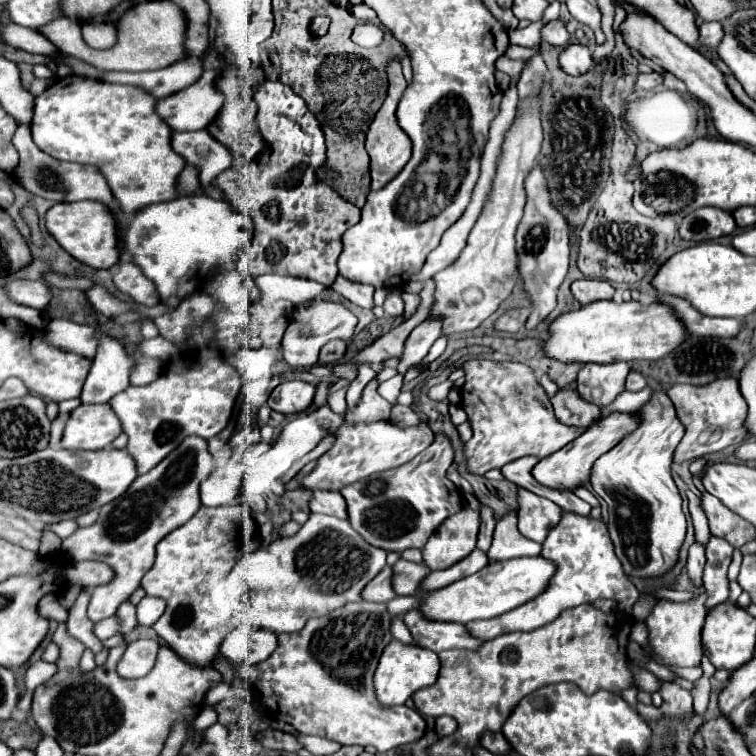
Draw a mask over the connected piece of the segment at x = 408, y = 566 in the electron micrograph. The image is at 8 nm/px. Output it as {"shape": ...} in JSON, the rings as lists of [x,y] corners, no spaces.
{"shape":[[[399,559],[393,567],[393,591],[397,595],[415,595],[417,593],[417,583],[425,579],[429,569],[425,563],[409,563]]]}

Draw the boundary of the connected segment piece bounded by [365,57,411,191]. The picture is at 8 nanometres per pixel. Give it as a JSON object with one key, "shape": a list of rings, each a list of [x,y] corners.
{"shape":[[[389,59],[387,65],[385,65],[385,71],[387,71],[387,79],[389,79],[389,89],[387,89],[387,99],[383,103],[383,107],[379,109],[379,113],[375,115],[375,121],[371,123],[369,131],[367,131],[367,141],[365,141],[365,147],[367,147],[367,153],[371,157],[371,189],[377,191],[381,187],[385,187],[405,165],[407,161],[411,159],[411,139],[405,135],[405,131],[399,127],[397,123],[397,105],[399,105],[399,99],[407,87],[407,81],[401,73],[401,65],[399,65],[399,59]]]}

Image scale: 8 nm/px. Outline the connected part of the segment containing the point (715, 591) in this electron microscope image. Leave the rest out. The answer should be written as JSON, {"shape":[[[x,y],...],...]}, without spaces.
{"shape":[[[711,537],[707,545],[707,565],[705,565],[705,575],[703,575],[707,609],[721,605],[729,599],[727,567],[731,563],[731,553],[733,553],[733,547],[729,543],[725,543],[723,539]]]}

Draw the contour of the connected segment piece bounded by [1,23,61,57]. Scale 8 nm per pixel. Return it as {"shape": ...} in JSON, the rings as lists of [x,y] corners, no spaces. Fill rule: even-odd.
{"shape":[[[9,23],[9,25],[1,25],[1,33],[7,45],[15,47],[15,49],[23,49],[29,53],[43,53],[43,55],[61,55],[61,51],[49,43],[41,33],[21,27],[17,23]]]}

